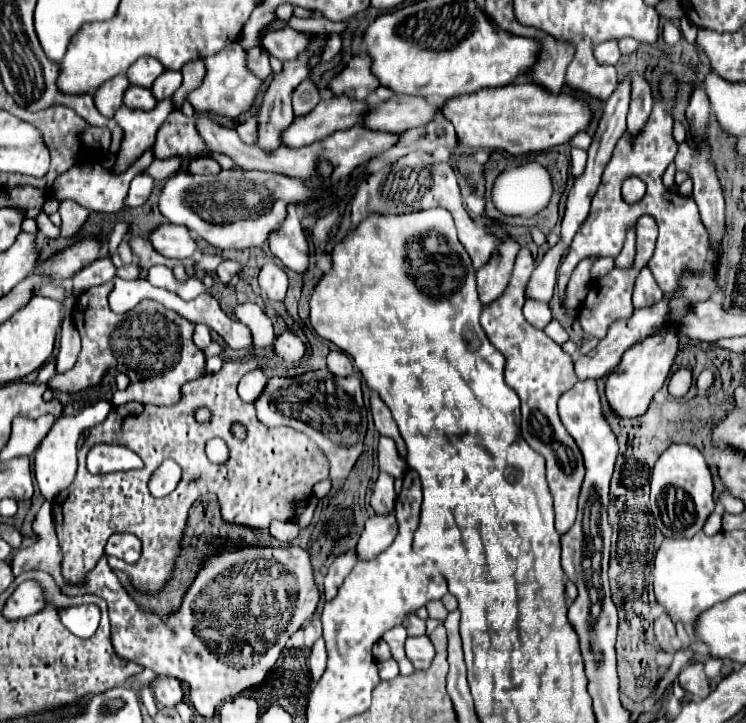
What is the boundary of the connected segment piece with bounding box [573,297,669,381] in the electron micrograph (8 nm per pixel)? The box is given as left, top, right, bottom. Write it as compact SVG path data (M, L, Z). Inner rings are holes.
M665 297L661 303L653 305L653 307L647 307L647 309L635 309L635 313L633 313L631 319L615 321L615 323L609 327L607 337L601 339L599 345L597 345L595 349L591 349L587 355L579 355L577 359L573 359L577 379L579 379L579 381L587 381L587 379L597 381L597 379L609 375L611 371L615 371L617 365L619 365L619 361L621 361L623 351L627 351L627 349L629 349L633 343L637 343L639 339L645 339L647 335L651 335L653 329L657 329L659 325L663 325L663 323L669 319L665 307L667 307L667 297Z

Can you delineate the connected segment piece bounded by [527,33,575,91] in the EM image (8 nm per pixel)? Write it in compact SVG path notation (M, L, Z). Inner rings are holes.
M545 33L547 57L539 59L533 65L533 71L527 73L527 79L533 83L543 83L549 91L561 91L565 85L565 71L575 55L575 47L569 41L559 41L553 35Z

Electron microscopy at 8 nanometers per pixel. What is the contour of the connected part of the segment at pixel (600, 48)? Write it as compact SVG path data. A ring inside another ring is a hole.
M611 39L611 41L599 43L599 45L595 47L595 57L599 59L599 63L611 63L611 65L615 65L615 63L619 61L619 57L621 57L617 41Z

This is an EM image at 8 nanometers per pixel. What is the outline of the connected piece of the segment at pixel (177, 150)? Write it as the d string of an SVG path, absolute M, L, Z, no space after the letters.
M171 111L171 115L159 127L153 151L157 159L167 159L173 155L195 157L197 153L205 151L205 143L195 131L195 119L185 117L181 111Z

